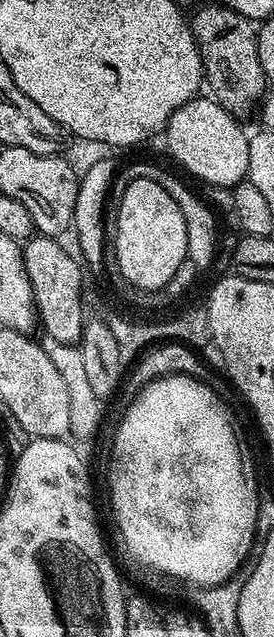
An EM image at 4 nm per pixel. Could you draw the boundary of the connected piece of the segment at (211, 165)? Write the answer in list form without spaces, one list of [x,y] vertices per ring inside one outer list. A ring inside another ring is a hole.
[[[196,96],[170,117],[170,123],[166,125],[165,132],[168,134],[168,142],[171,144],[169,157],[174,157],[190,174],[195,174],[202,182],[211,182],[214,186],[227,186],[233,188],[249,175],[248,152],[250,151],[250,139],[247,131],[242,131],[238,124],[239,119],[216,102],[213,97]]]

